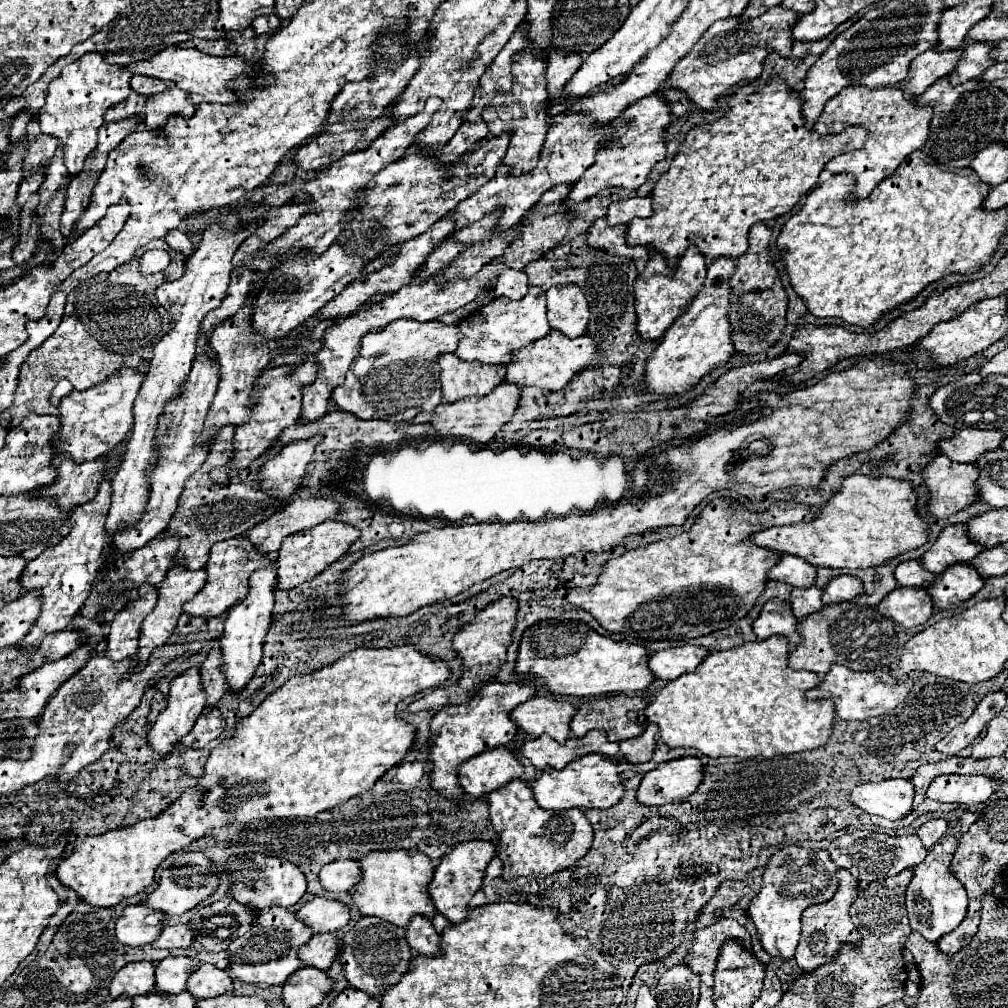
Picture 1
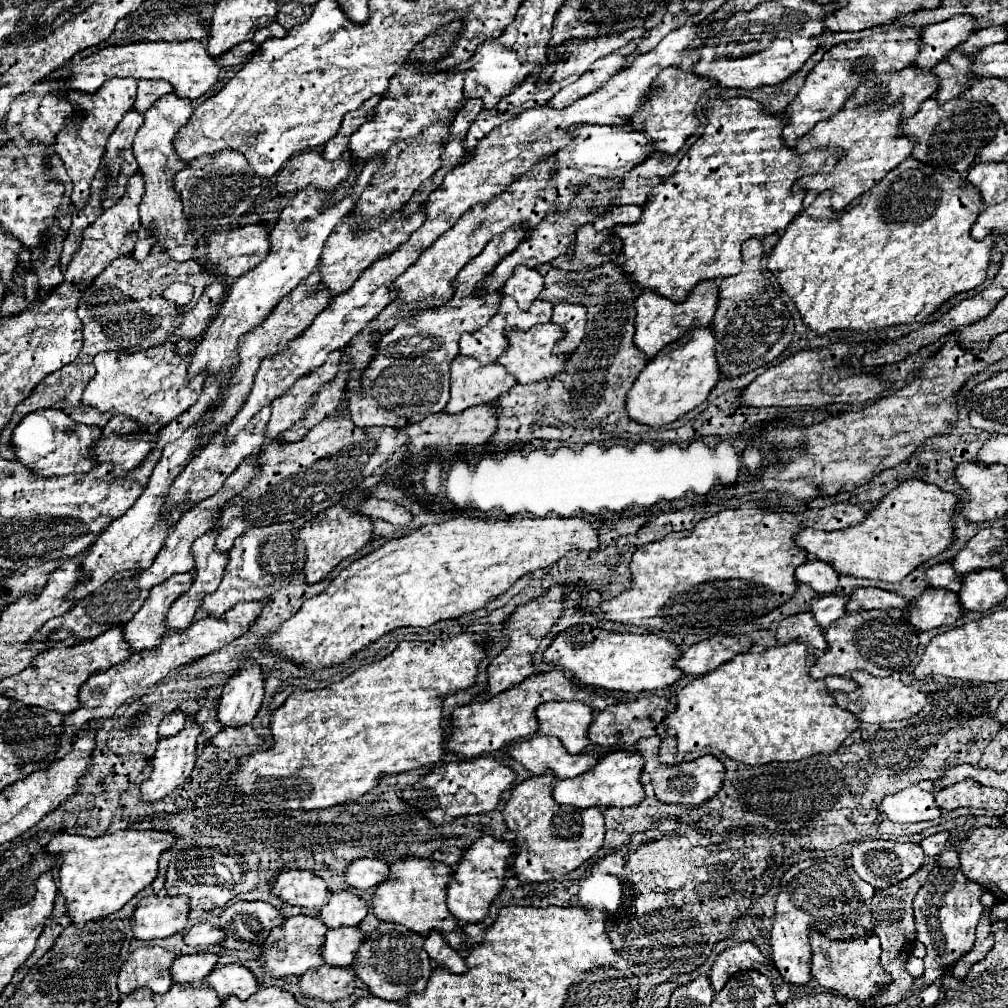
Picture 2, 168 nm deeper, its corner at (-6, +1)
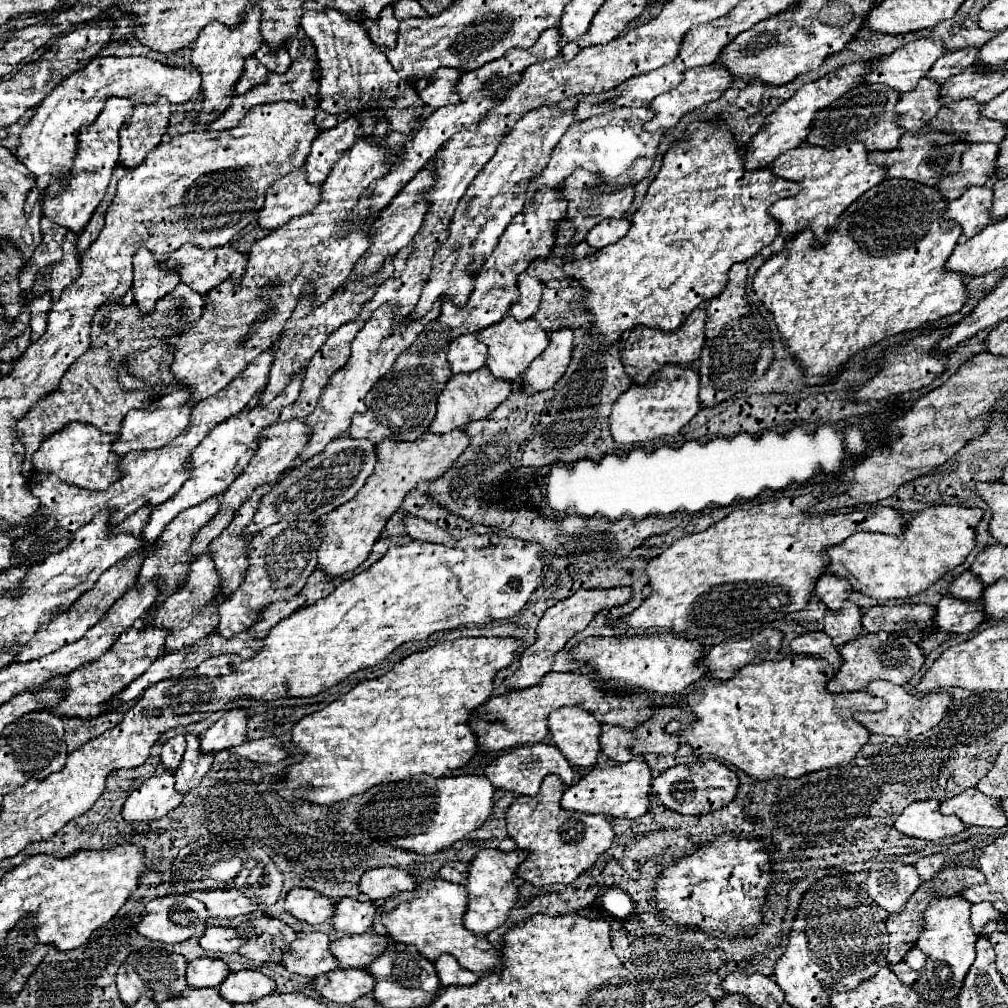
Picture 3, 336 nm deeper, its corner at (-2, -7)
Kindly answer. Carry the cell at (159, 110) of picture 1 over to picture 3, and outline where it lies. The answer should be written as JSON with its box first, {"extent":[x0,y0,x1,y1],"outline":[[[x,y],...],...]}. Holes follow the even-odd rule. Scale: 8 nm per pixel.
{"extent":[134,248,180,316],"outline":[[[146,248],[138,250],[134,256],[134,304],[138,306],[140,314],[146,316],[154,310],[156,302],[162,300],[166,294],[170,294],[178,282],[180,276],[176,272],[166,272],[164,264],[158,264],[154,254]]]}

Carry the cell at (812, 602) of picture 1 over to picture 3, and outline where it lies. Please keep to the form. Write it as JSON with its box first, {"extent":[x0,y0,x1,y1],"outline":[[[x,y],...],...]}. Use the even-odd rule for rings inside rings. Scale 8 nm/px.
{"extent":[824,606,862,646],"outline":[[[850,606],[850,610],[842,612],[828,610],[824,618],[824,632],[832,638],[834,646],[844,646],[844,642],[852,642],[852,638],[862,634],[860,618],[862,610],[858,606]]]}

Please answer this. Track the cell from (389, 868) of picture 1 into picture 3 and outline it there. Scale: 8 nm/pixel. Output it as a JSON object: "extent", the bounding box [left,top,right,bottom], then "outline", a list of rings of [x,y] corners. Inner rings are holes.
{"extent":[382,878,502,972],"outline":[[[442,878],[426,880],[420,886],[420,894],[398,904],[394,910],[382,912],[382,922],[394,942],[412,944],[416,950],[434,962],[440,954],[452,954],[462,968],[472,972],[496,972],[502,968],[502,952],[486,938],[472,934],[464,928],[464,910],[468,906],[468,890],[464,884],[454,884]]]}

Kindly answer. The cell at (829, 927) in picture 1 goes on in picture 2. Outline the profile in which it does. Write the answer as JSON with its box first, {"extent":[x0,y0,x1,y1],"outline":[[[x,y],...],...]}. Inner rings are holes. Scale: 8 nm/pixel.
{"extent":[810,930,888,1002],"outline":[[[810,930],[810,946],[812,946],[812,964],[810,972],[826,990],[838,990],[840,994],[864,1002],[878,992],[878,984],[886,984],[888,976],[880,968],[880,940],[874,932],[866,932],[864,936],[856,936],[850,940],[832,940],[824,936],[820,930]]]}

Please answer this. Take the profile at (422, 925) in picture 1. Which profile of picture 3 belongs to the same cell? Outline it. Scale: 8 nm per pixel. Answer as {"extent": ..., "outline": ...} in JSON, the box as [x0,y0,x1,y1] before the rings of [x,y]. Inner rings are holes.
{"extent":[436,954,478,988],"outline":[[[444,954],[440,956],[436,962],[436,972],[438,972],[438,978],[440,978],[440,984],[446,988],[446,986],[472,986],[476,980],[478,980],[478,974],[470,972],[470,970],[464,970],[456,958],[452,958],[450,954]]]}

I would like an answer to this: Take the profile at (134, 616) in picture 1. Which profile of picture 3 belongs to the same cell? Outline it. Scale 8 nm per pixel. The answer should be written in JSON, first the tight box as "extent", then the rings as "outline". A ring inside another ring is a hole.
{"extent":[152,554,222,652],"outline":[[[202,554],[198,560],[192,562],[190,576],[188,576],[186,584],[178,592],[168,596],[164,606],[154,608],[152,624],[164,626],[164,628],[170,630],[170,636],[166,638],[166,648],[170,652],[180,650],[184,646],[192,646],[200,638],[206,638],[208,634],[216,632],[216,626],[218,626],[218,620],[220,620],[218,604],[222,602],[222,600],[214,598],[216,596],[216,584],[220,584],[220,574],[216,574],[212,554]]]}

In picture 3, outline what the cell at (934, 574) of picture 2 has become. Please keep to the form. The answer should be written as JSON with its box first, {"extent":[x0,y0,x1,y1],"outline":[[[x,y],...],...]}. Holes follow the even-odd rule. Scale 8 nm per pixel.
{"extent":[950,572,984,600],"outline":[[[964,572],[950,586],[950,594],[960,600],[978,600],[982,590],[984,590],[984,584],[972,572]]]}

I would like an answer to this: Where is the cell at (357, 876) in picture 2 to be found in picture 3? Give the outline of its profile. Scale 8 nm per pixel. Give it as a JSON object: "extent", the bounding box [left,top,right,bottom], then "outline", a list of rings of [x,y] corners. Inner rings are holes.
{"extent":[360,868,416,900],"outline":[[[372,868],[360,880],[360,892],[374,900],[388,900],[404,890],[414,890],[416,880],[408,870],[400,868]]]}

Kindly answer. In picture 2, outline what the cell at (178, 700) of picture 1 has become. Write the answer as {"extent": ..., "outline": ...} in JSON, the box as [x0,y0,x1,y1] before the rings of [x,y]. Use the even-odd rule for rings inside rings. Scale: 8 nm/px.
{"extent":[142,716,202,802],"outline":[[[186,716],[186,726],[184,730],[180,730],[174,736],[168,738],[160,738],[156,754],[154,754],[154,762],[152,762],[152,774],[148,780],[142,782],[142,798],[152,802],[152,800],[160,800],[166,794],[170,794],[178,784],[182,784],[196,762],[196,738],[202,732],[202,726],[194,720],[194,716]]]}

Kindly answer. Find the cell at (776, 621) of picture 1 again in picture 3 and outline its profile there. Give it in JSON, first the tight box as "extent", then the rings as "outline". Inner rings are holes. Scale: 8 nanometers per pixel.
{"extent":[790,632,840,664],"outline":[[[810,632],[810,634],[798,636],[796,640],[792,640],[790,648],[796,654],[818,656],[818,658],[826,658],[830,664],[840,664],[840,652],[824,632]]]}

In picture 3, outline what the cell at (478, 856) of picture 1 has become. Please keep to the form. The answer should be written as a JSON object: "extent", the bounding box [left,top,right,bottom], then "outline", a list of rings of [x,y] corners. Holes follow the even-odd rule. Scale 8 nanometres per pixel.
{"extent":[464,850,528,936],"outline":[[[480,850],[476,854],[476,858],[470,862],[470,874],[466,880],[466,888],[470,892],[470,902],[468,902],[468,910],[464,914],[464,926],[468,930],[472,930],[478,936],[486,936],[488,932],[500,928],[508,916],[510,910],[514,908],[516,900],[518,900],[518,888],[512,882],[514,874],[520,866],[520,862],[524,862],[524,858],[528,858],[526,850],[512,850],[512,852],[502,852],[502,850]]]}

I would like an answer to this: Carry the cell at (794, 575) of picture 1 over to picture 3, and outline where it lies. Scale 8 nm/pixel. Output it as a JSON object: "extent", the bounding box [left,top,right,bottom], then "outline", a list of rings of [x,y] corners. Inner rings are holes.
{"extent":[814,574,852,610],"outline":[[[824,574],[818,578],[814,594],[820,602],[824,602],[830,610],[842,610],[842,604],[852,594],[852,586],[844,578],[836,578],[832,574]]]}

